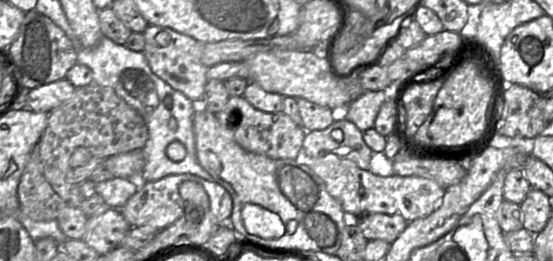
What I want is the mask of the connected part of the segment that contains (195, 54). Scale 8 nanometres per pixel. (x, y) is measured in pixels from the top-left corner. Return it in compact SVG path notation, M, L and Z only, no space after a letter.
M148 25L143 32L145 47L143 54L152 72L175 90L183 93L194 103L201 103L208 82L206 67L201 62L206 43L179 33L168 27Z

